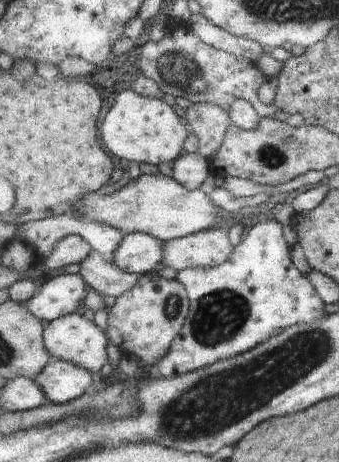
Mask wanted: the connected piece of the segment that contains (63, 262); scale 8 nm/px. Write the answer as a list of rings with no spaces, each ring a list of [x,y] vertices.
[[[76,234],[68,236],[56,243],[54,251],[44,264],[44,269],[51,272],[60,267],[68,267],[72,263],[80,264],[93,252],[92,246],[83,237]]]

